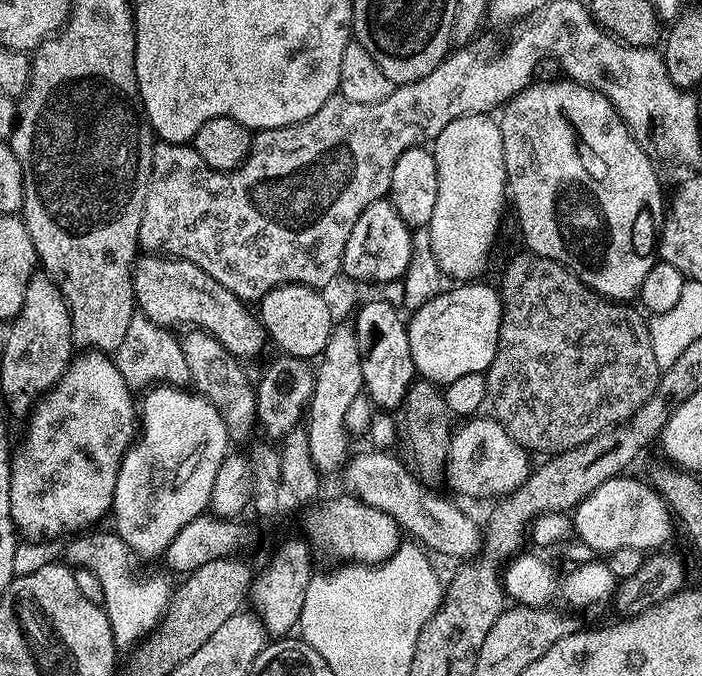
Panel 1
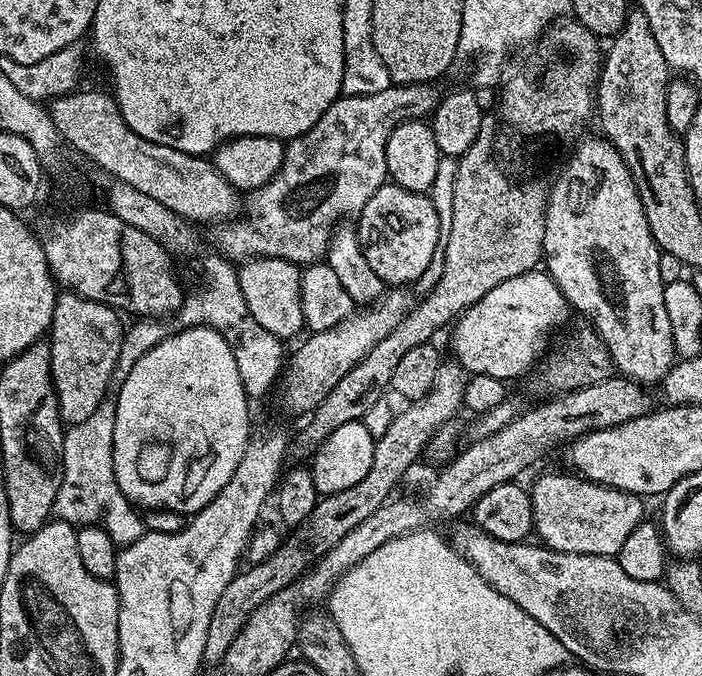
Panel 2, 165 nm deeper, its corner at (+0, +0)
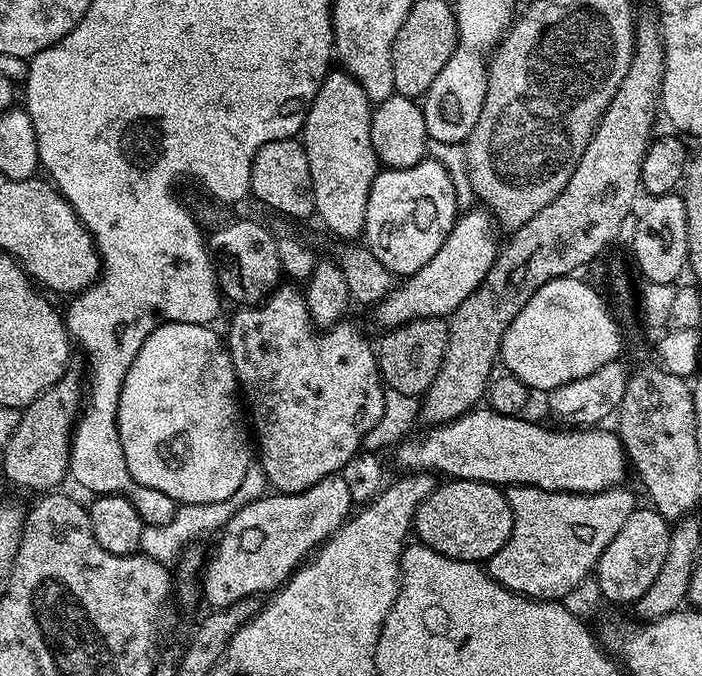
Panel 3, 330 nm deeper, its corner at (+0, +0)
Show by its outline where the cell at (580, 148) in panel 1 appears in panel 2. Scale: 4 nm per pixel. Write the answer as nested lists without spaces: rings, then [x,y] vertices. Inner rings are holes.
[[[597,138],[597,140],[583,140],[584,139],[581,139],[579,143],[571,149],[570,155],[572,155],[572,157],[569,158],[568,165],[564,168],[564,173],[562,173],[556,181],[553,179],[548,189],[548,204],[544,208],[546,234],[544,235],[544,255],[542,257],[542,264],[548,275],[552,277],[552,281],[562,290],[562,294],[568,300],[569,305],[575,310],[577,308],[577,310],[589,320],[585,321],[600,335],[602,342],[608,347],[613,369],[615,369],[619,375],[629,380],[634,380],[638,384],[656,386],[663,380],[665,374],[670,371],[674,361],[677,359],[674,338],[670,334],[670,318],[666,315],[666,302],[664,301],[665,282],[662,278],[662,274],[658,270],[661,250],[650,234],[650,226],[646,222],[644,207],[640,201],[638,190],[634,186],[634,178],[626,166],[626,162],[622,162],[618,150],[609,140],[603,138]]]

